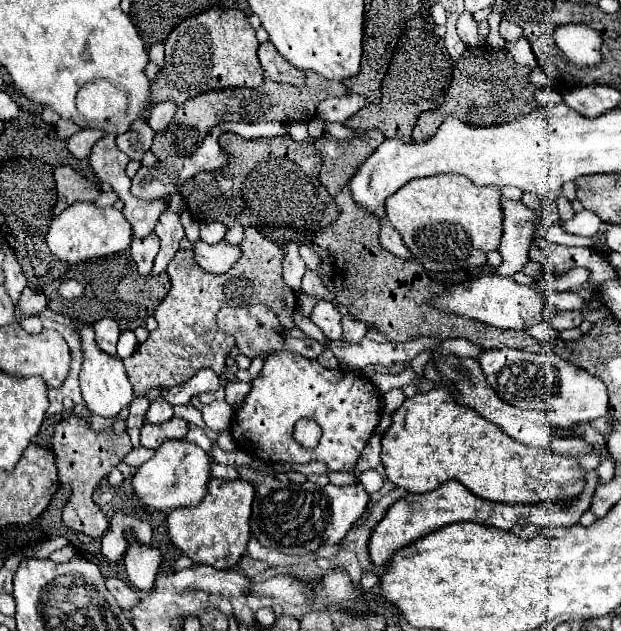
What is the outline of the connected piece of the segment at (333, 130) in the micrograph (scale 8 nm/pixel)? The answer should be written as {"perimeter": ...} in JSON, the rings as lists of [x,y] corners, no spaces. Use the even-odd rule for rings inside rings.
{"perimeter":[[[325,123],[324,129],[330,136],[336,138],[337,140],[350,140],[357,135],[357,131],[354,132],[347,126],[340,123]]]}

